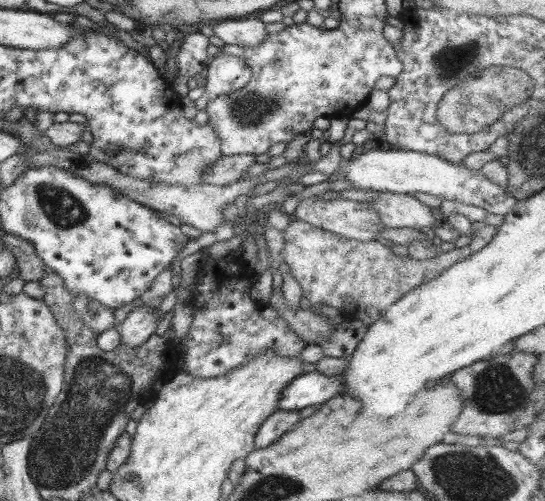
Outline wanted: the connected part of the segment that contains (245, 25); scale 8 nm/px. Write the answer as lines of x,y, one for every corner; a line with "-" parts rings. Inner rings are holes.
259,19
222,20
210,23
213,35
226,45
250,46
260,44
268,34

